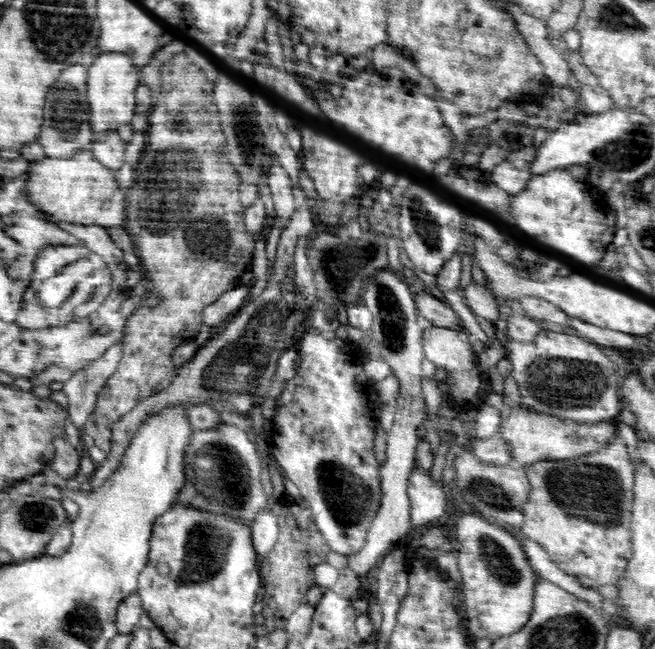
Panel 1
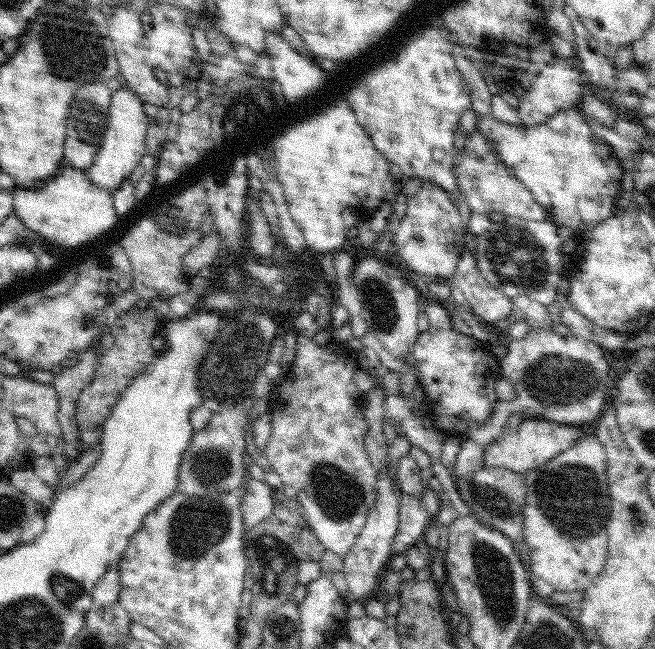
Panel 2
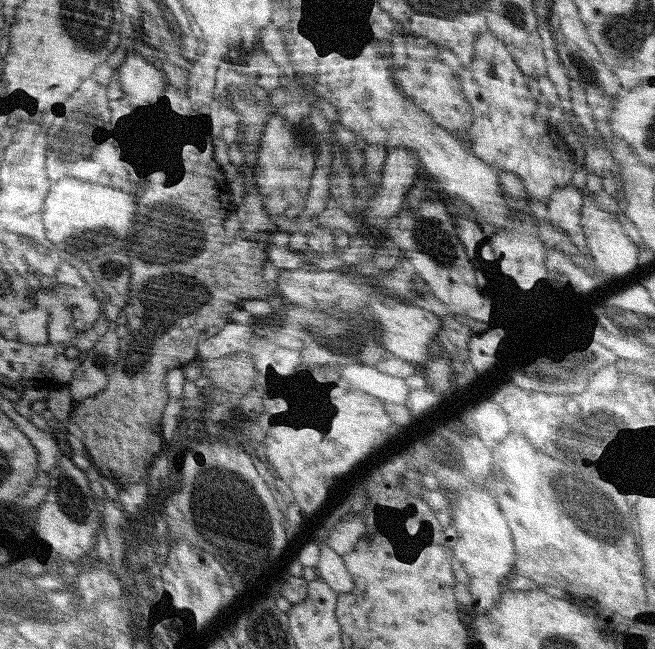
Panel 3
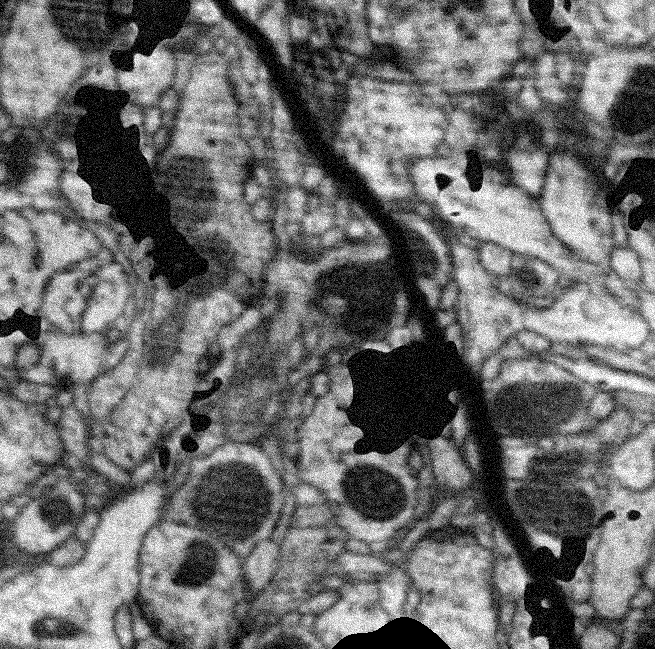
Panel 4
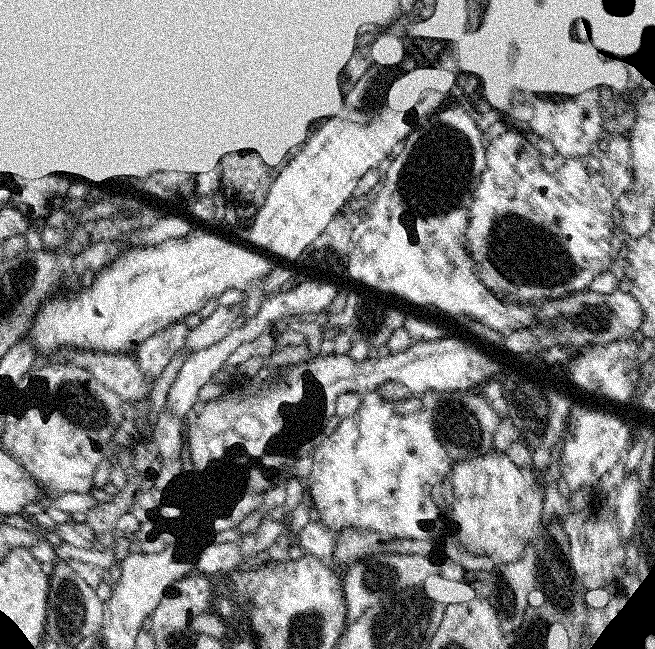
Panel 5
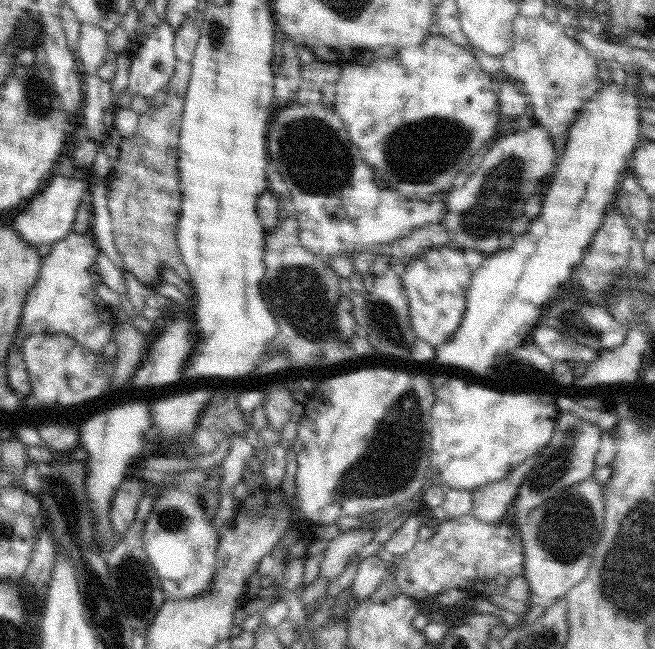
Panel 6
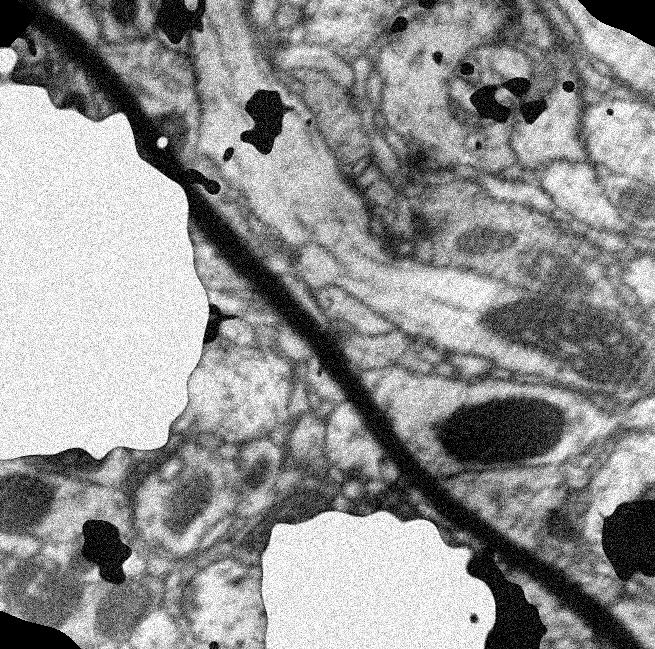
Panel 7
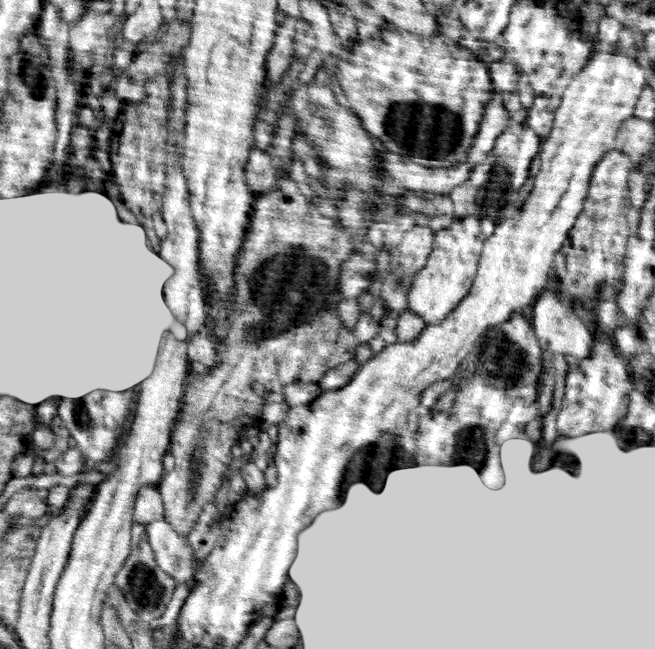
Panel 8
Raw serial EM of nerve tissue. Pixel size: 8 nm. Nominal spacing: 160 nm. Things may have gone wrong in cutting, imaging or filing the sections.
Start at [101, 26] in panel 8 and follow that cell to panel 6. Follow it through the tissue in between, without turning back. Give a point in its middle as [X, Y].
[93, 51]

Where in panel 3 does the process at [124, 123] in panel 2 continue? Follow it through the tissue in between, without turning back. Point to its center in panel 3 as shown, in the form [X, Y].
[143, 82]

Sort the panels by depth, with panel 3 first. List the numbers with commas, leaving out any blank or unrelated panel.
3, 4, 1, 2, 7, 5, 6, 8

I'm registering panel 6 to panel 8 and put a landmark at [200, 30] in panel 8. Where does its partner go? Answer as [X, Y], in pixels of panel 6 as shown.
[203, 86]

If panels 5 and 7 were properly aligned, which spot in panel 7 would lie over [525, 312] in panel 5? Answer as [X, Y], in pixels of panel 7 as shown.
[413, 505]

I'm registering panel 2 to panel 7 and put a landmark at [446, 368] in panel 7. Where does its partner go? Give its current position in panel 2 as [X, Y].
[267, 166]

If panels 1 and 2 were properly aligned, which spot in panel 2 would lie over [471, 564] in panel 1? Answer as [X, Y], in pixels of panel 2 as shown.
[463, 563]

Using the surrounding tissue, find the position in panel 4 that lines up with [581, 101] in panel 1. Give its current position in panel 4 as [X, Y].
[579, 50]

